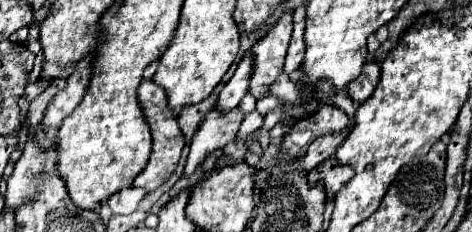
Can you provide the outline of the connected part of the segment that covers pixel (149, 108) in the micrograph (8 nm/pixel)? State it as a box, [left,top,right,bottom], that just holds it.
[132,80,184,192]

